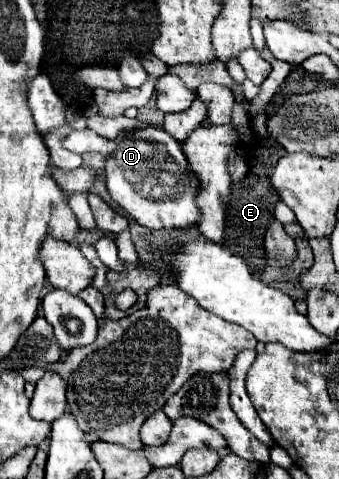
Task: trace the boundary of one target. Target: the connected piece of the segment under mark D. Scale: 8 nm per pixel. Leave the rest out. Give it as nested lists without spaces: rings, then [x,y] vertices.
[[[146,127],[128,133],[120,133],[108,141],[90,129],[72,131],[64,139],[64,147],[72,153],[98,151],[106,157],[106,179],[110,197],[142,227],[148,229],[186,229],[200,223],[200,209],[196,197],[200,191],[200,179],[192,173],[182,145],[172,139],[164,129]]]

